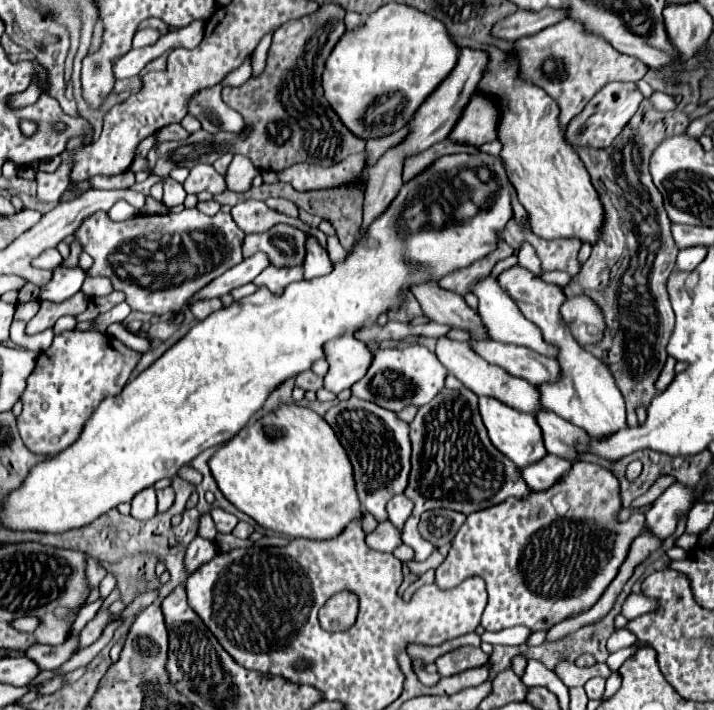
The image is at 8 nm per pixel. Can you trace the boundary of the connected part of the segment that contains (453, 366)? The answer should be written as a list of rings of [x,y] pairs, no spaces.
[[[439,338],[437,340],[437,350],[435,350],[437,358],[441,360],[441,364],[457,378],[461,380],[461,384],[469,390],[473,390],[477,396],[491,396],[491,398],[497,398],[499,402],[519,410],[519,412],[525,412],[525,414],[531,414],[531,416],[537,416],[541,410],[543,410],[543,404],[541,404],[541,392],[537,386],[531,386],[527,380],[523,378],[515,378],[507,372],[503,372],[503,368],[495,366],[495,364],[489,364],[487,360],[483,360],[473,348],[471,348],[471,342],[453,342],[453,340],[447,340],[447,338]]]

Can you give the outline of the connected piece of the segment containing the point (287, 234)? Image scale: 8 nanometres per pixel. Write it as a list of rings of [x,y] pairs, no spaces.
[[[275,224],[267,232],[247,234],[243,256],[265,252],[273,266],[301,266],[305,254],[305,234],[289,224]]]

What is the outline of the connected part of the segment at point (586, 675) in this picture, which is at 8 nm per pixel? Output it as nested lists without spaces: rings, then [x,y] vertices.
[[[561,658],[555,666],[555,674],[567,684],[567,686],[583,686],[589,678],[593,676],[603,676],[609,678],[611,670],[607,664],[593,664],[593,666],[583,666],[579,668],[575,662],[569,658]]]

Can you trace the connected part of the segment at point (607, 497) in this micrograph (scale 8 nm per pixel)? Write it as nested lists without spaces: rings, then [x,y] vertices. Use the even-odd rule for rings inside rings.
[[[577,462],[573,464],[573,468],[569,470],[569,474],[557,482],[551,490],[547,492],[533,492],[529,494],[527,498],[507,498],[505,502],[501,504],[495,504],[495,506],[489,506],[489,508],[483,508],[483,510],[477,510],[477,512],[471,512],[465,520],[465,524],[459,528],[457,536],[451,540],[451,548],[449,548],[449,554],[445,558],[445,562],[437,568],[437,578],[435,578],[435,584],[441,588],[441,590],[451,590],[453,588],[453,582],[459,584],[471,576],[479,576],[485,580],[487,584],[487,592],[489,592],[489,602],[485,606],[485,612],[481,616],[481,626],[489,632],[499,632],[499,630],[505,630],[505,628],[511,628],[511,626],[527,626],[531,632],[537,632],[537,630],[549,630],[551,626],[555,626],[557,622],[563,622],[575,614],[581,614],[585,610],[589,610],[597,600],[599,596],[605,592],[605,588],[611,584],[611,580],[617,576],[619,572],[619,566],[623,564],[627,552],[629,552],[629,546],[631,542],[643,532],[643,526],[645,526],[645,516],[643,514],[631,514],[629,520],[625,522],[619,522],[619,512],[621,512],[623,504],[621,504],[621,498],[619,498],[619,480],[615,478],[615,474],[599,464],[591,464],[591,462]],[[557,494],[563,494],[565,496],[565,502],[567,502],[567,510],[559,510],[555,504],[553,504],[553,498]]]

